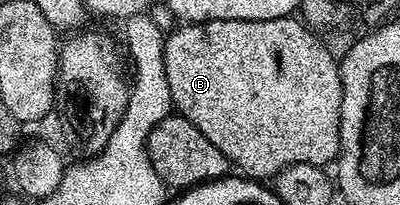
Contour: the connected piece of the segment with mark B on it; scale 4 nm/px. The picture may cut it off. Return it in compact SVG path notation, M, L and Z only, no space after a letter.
M296 17L276 18L275 20L211 20L200 24L181 24L178 30L169 30L163 48L163 68L167 70L167 88L171 88L171 100L173 110L181 117L191 120L219 152L234 167L237 166L242 175L250 180L269 180L279 171L288 166L298 166L299 164L311 164L322 168L336 163L337 153L341 147L339 140L339 116L341 115L341 105L343 104L343 88L341 87L341 68L338 59L333 58L333 54L312 34L304 21Z

